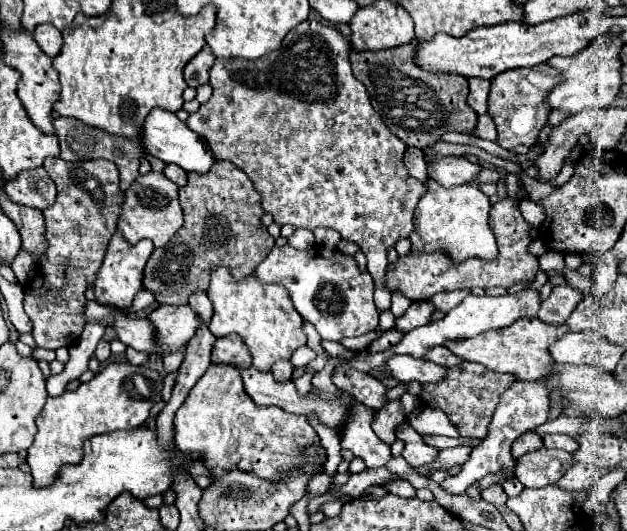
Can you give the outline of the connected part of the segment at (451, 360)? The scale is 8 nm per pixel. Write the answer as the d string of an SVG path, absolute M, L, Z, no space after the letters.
M436 347L436 351L428 351L428 357L424 357L428 361L434 361L438 365L444 365L444 367L454 367L458 363L462 363L460 357L456 357L450 349L446 347Z

